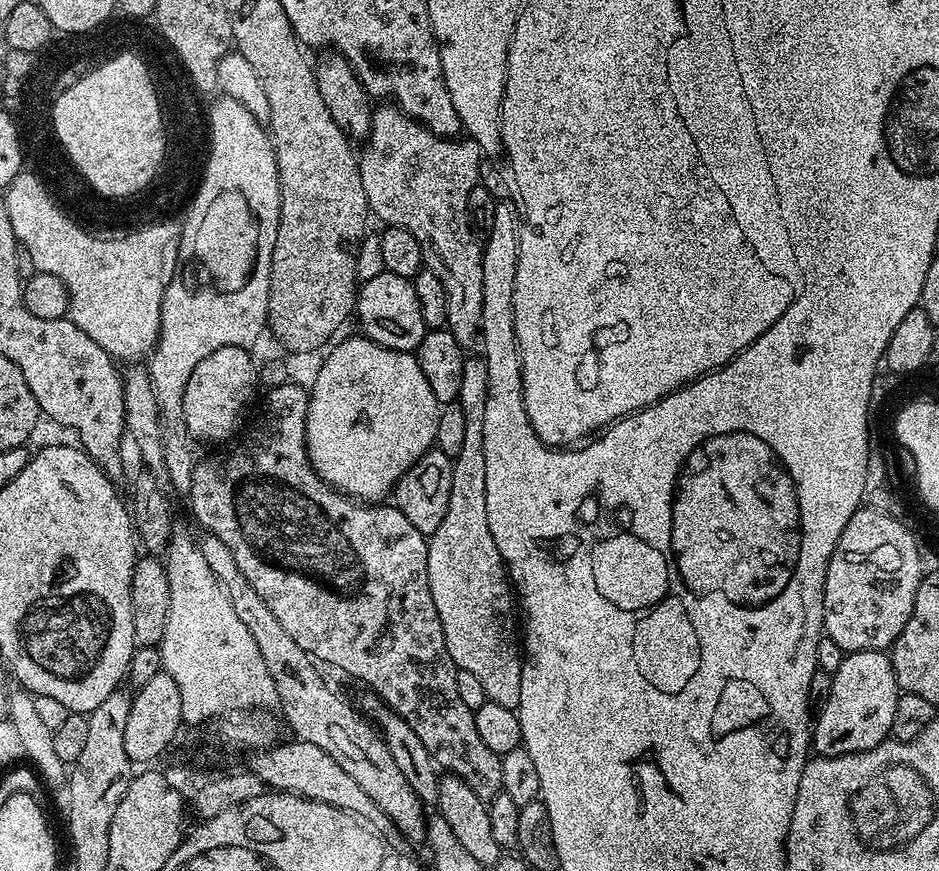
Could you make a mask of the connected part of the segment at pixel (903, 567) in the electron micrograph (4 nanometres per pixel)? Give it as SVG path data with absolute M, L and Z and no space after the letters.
M861 506L846 522L824 583L824 632L846 654L884 652L902 634L922 579L920 548L903 519Z

